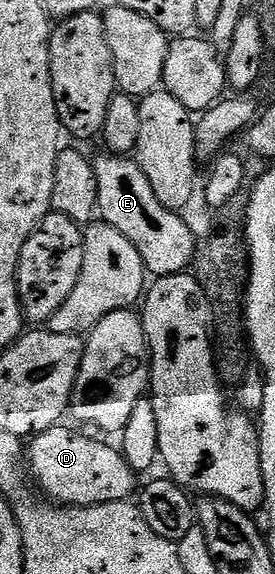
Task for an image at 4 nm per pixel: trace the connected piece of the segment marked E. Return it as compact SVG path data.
M104 153L104 158L94 159L97 176L97 214L102 221L109 223L137 252L141 252L143 268L148 275L164 278L170 274L182 274L192 265L196 257L197 241L195 234L187 227L182 213L167 210L153 192L153 184L141 172L134 157Z

